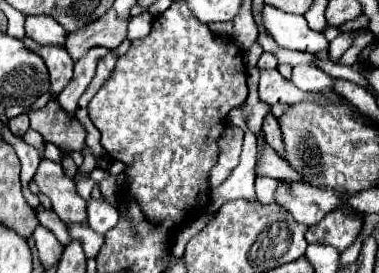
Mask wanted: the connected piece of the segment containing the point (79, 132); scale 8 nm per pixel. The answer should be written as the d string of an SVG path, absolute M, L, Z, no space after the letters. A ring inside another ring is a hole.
M49 101L41 109L27 111L27 115L31 119L31 129L41 133L45 141L69 153L85 149L87 129L75 115L67 113L57 101Z

